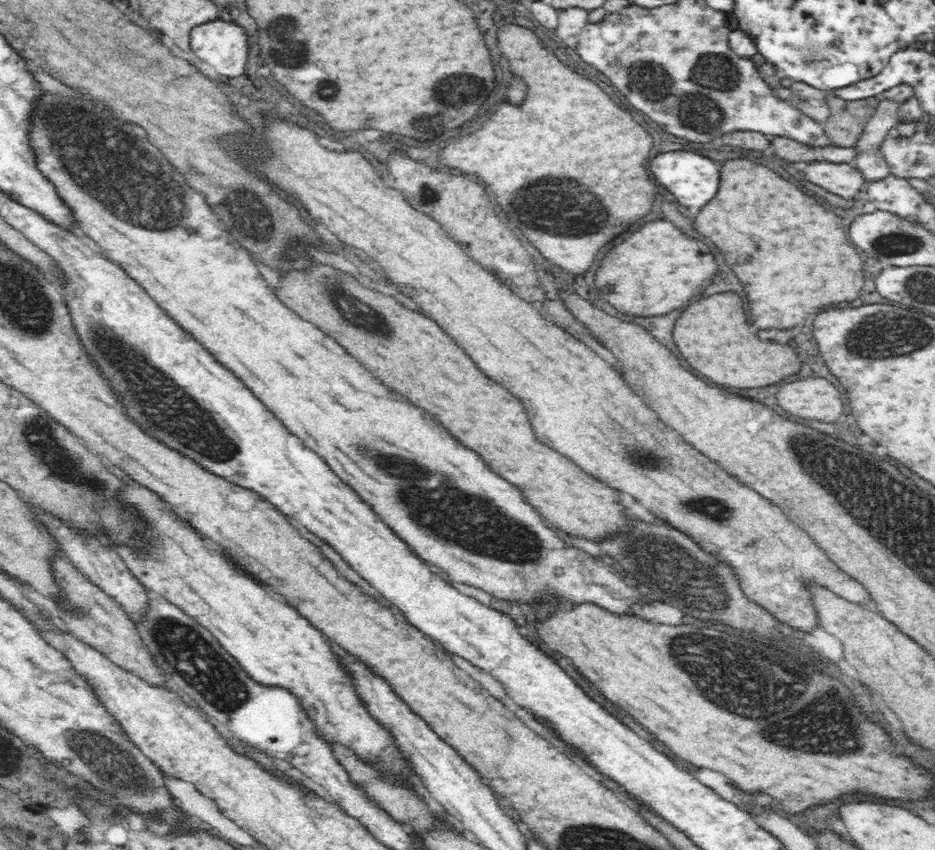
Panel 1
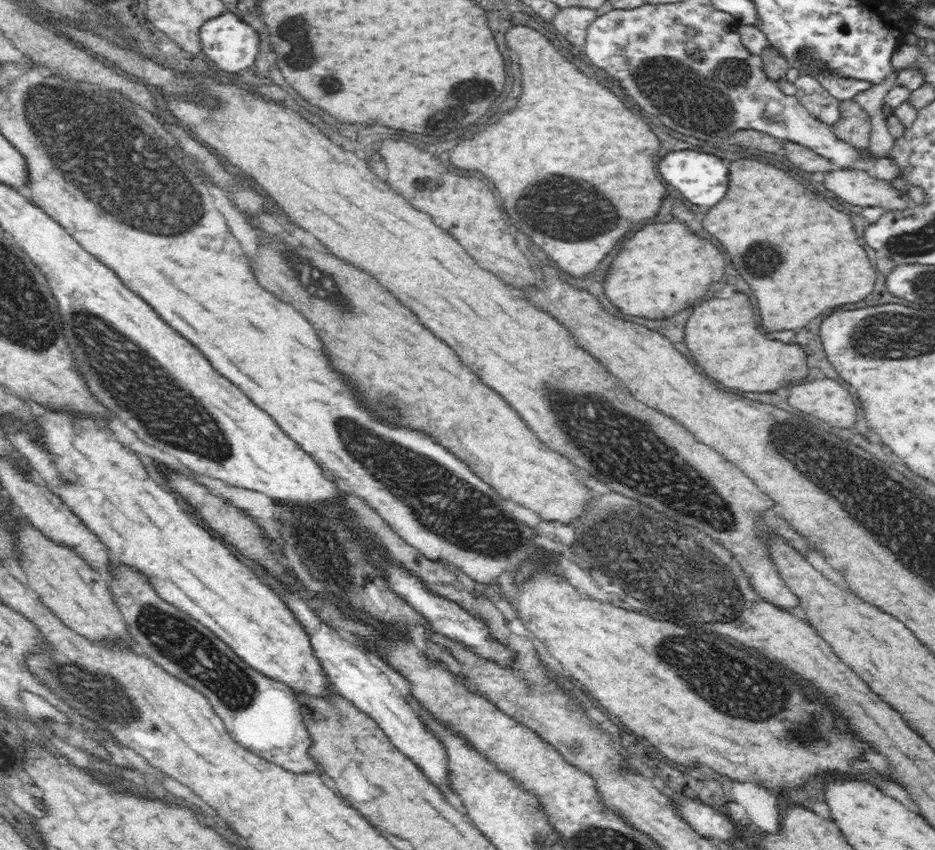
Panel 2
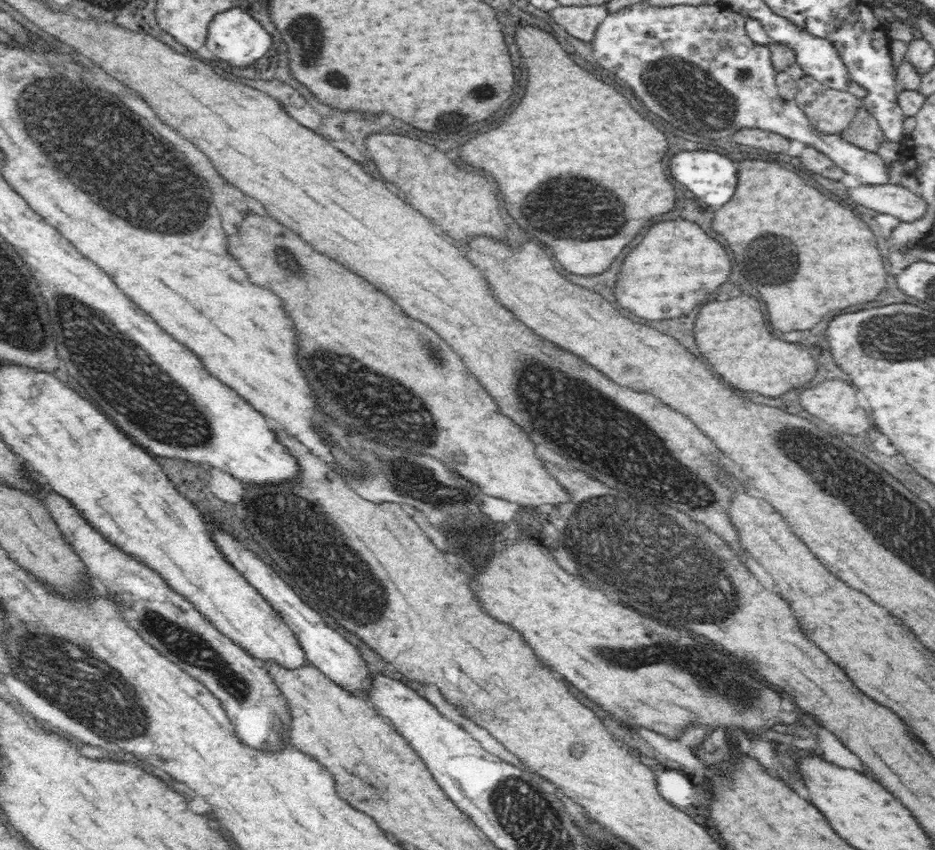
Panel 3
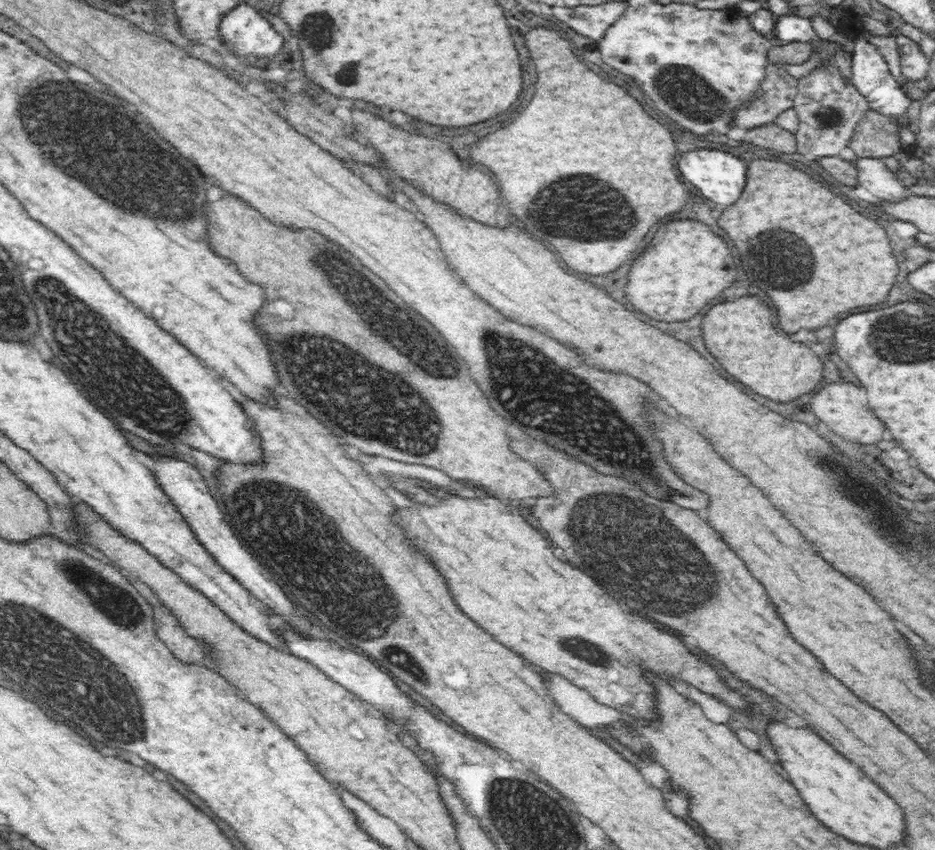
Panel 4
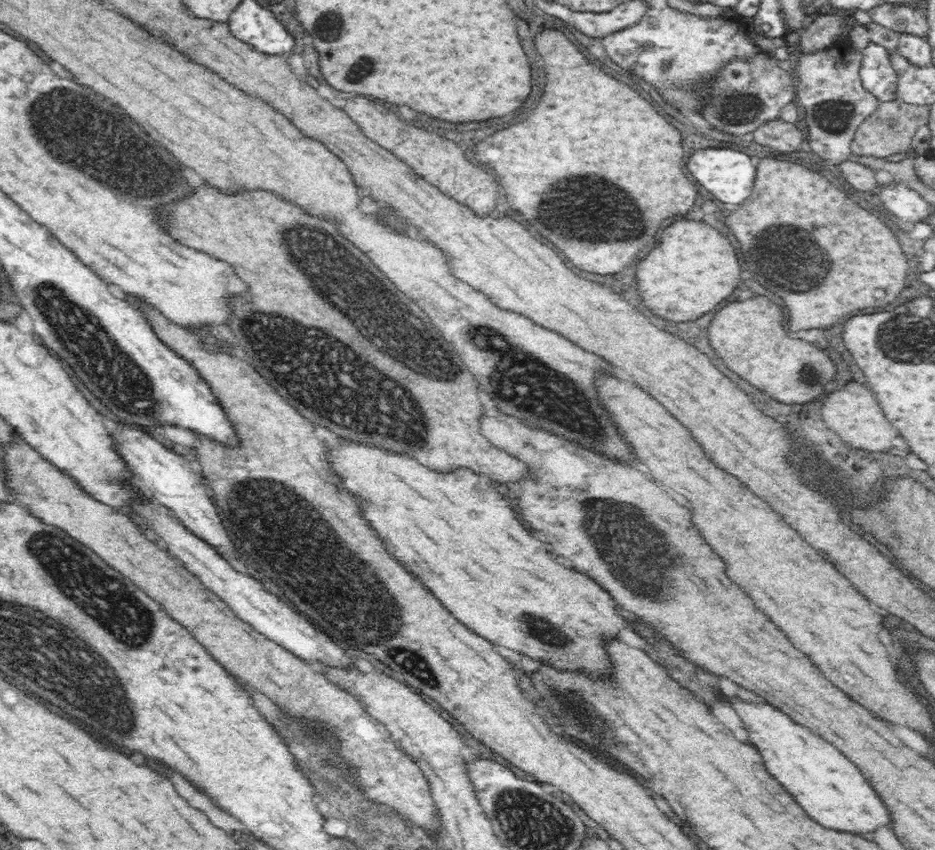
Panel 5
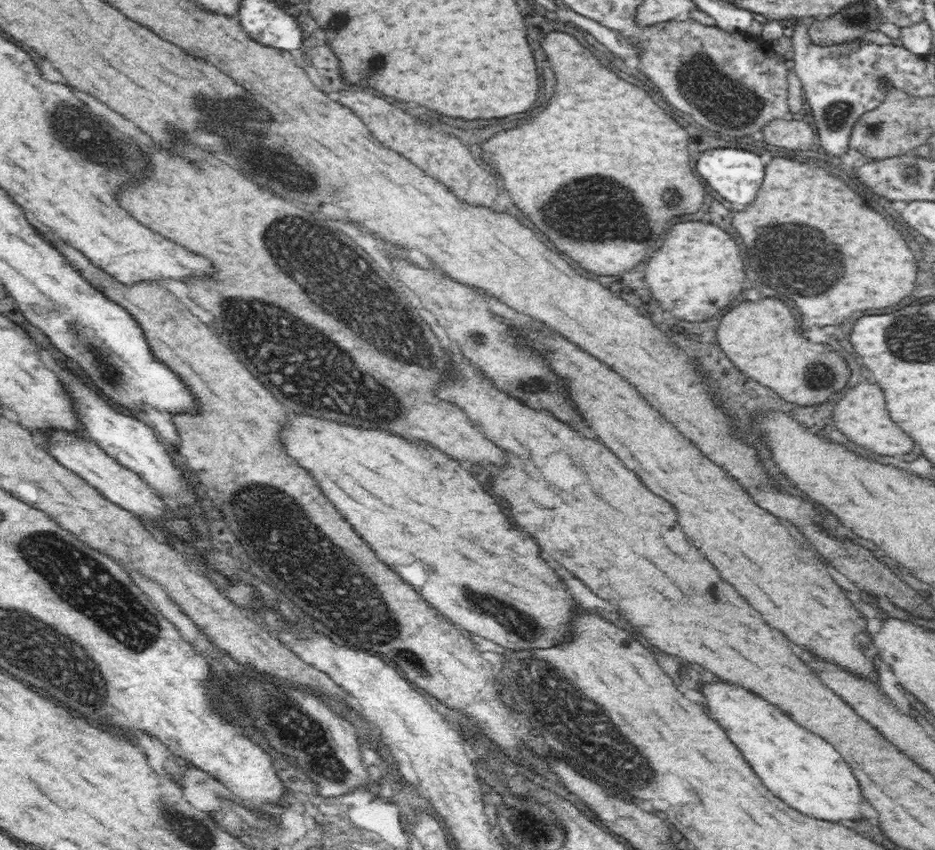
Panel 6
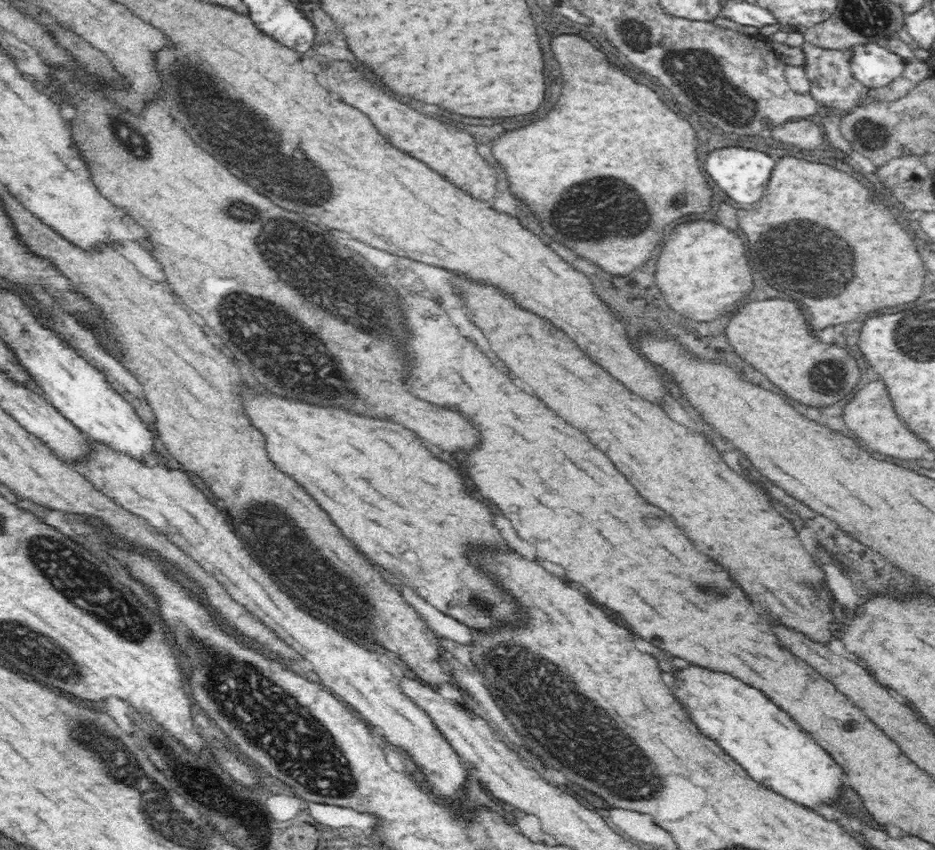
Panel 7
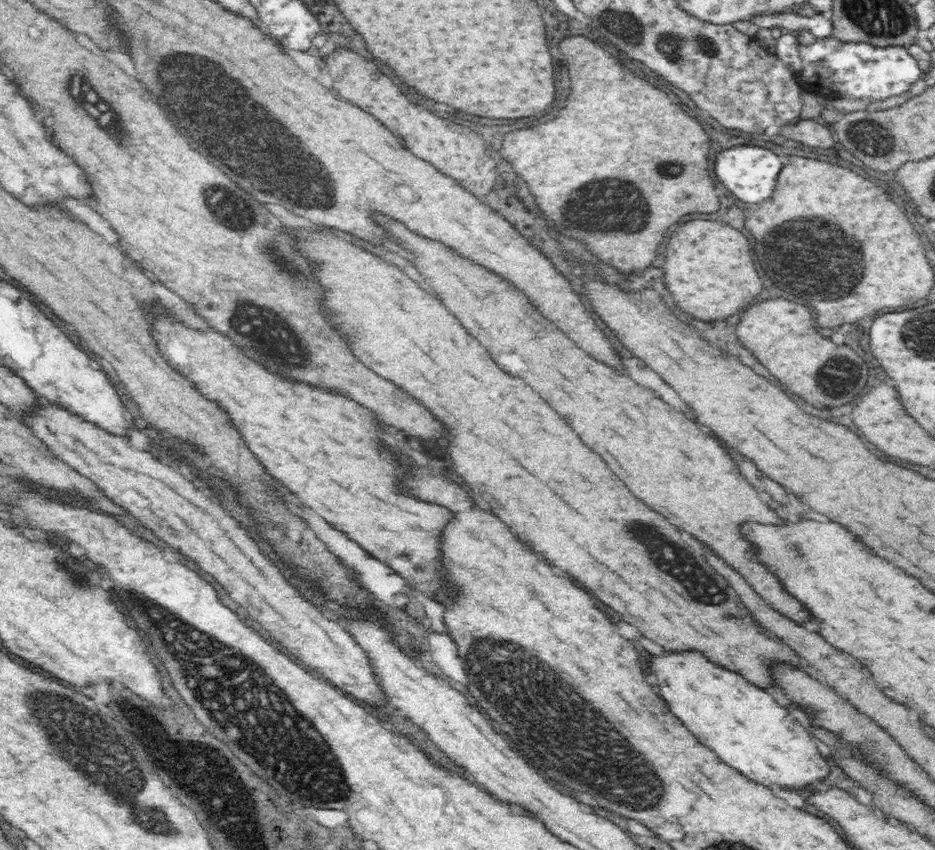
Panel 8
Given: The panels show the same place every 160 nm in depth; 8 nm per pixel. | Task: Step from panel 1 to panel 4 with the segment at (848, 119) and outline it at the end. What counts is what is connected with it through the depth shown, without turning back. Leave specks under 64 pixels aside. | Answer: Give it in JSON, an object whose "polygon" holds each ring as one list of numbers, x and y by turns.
{"polygon":[[870,108,851,139,852,152,864,158,893,156,904,147,900,141,900,132,902,128,908,127,911,117,906,113,898,119]]}

